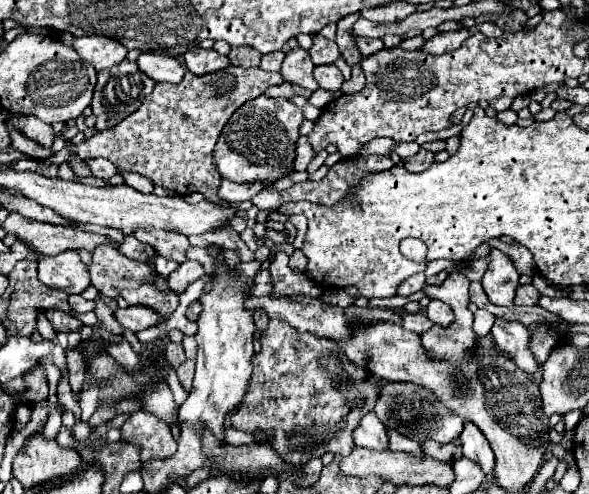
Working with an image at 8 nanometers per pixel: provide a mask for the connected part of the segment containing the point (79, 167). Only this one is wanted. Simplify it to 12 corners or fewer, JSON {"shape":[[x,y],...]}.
{"shape":[[69,158],[69,166],[79,176],[91,176],[89,166],[75,158]]}

